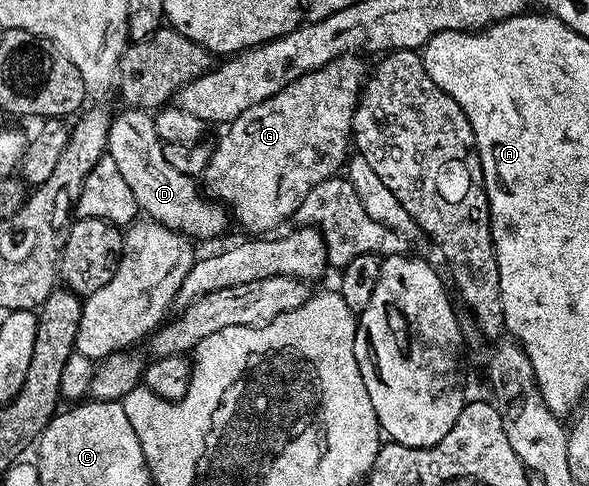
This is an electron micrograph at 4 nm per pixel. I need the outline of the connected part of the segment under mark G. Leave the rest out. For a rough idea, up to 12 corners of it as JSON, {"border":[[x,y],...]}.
{"border":[[338,57],[230,122],[201,181],[251,235],[348,160],[368,66]]}

